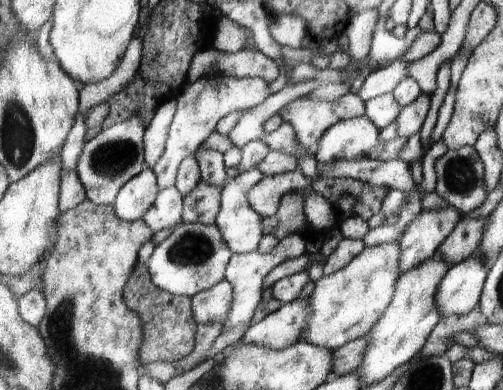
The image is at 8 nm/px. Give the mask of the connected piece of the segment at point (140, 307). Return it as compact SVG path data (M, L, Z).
M139 262L136 267L125 296L128 306L143 320L143 346L139 350L140 368L144 369L150 363L160 361L178 363L195 351L199 330L190 332L190 328L184 326L188 322L188 314L194 314L192 298L161 289L154 282L149 265L143 262Z

